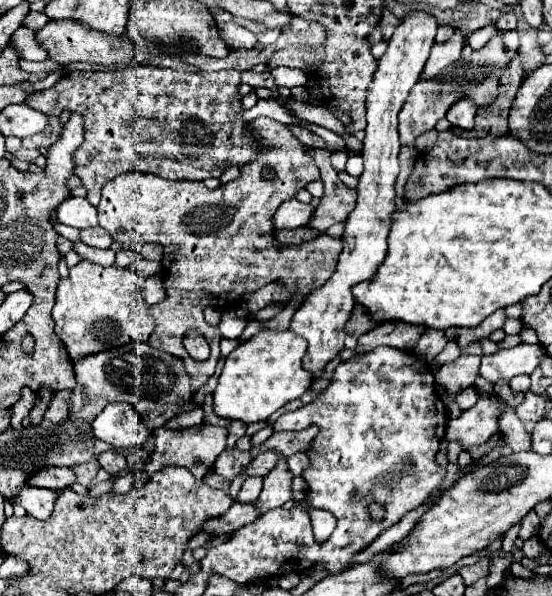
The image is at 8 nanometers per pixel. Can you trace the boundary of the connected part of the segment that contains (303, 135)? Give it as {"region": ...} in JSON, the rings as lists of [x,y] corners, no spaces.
{"region":[[[288,125],[288,129],[290,129],[290,131],[298,137],[298,141],[302,141],[304,145],[308,145],[308,147],[324,147],[324,149],[326,149],[324,141],[322,141],[318,135],[314,135],[314,133],[310,133],[310,131],[298,127],[298,125]]]}

